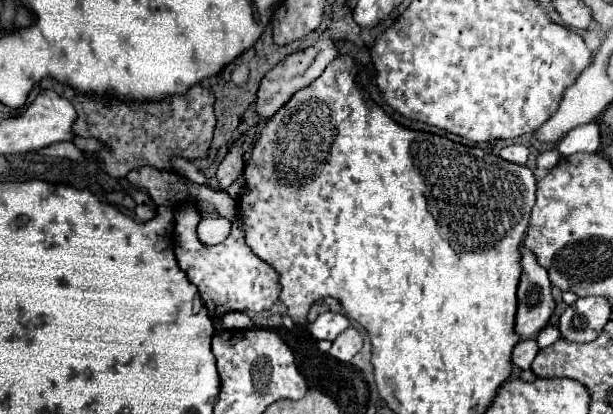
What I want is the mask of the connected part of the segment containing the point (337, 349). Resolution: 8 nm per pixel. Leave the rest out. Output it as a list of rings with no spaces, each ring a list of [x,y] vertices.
[[[350,326],[332,342],[332,348],[328,350],[328,354],[340,362],[350,362],[360,348],[362,348],[362,334],[358,328]]]

